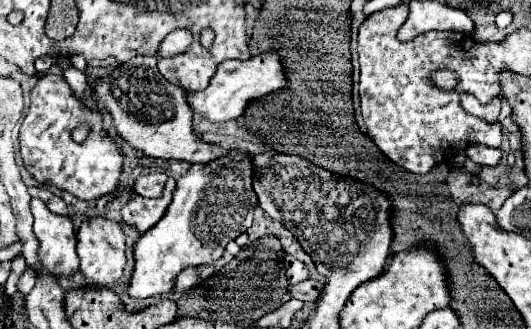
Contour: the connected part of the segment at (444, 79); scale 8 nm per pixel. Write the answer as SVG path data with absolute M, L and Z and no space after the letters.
M439 71L439 73L435 73L433 81L435 81L435 85L439 85L443 89L451 89L457 83L457 79L455 79L455 75L451 71Z

